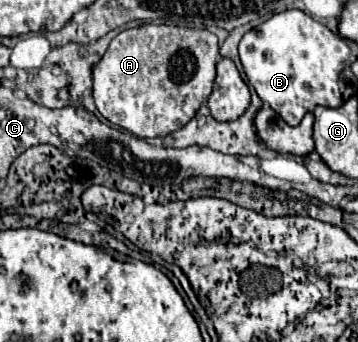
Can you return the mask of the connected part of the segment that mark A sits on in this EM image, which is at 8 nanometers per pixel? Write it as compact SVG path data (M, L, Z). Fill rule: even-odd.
M144 24L120 32L108 46L102 60L94 66L94 102L98 112L112 124L136 134L138 138L168 136L188 124L204 100L208 100L216 76L218 38L208 30Z

